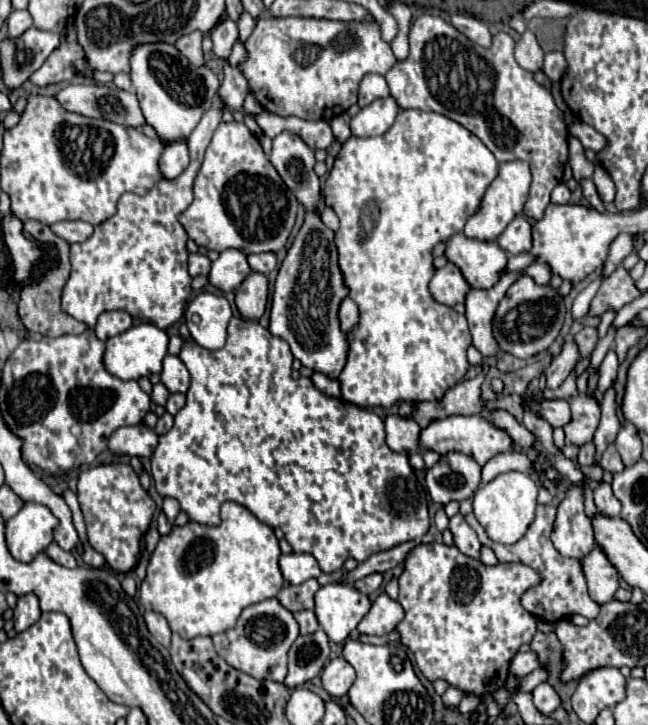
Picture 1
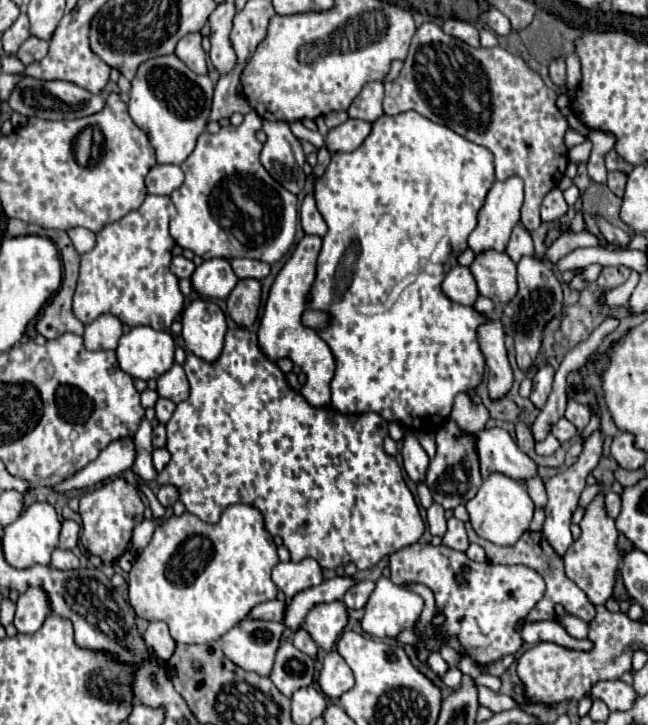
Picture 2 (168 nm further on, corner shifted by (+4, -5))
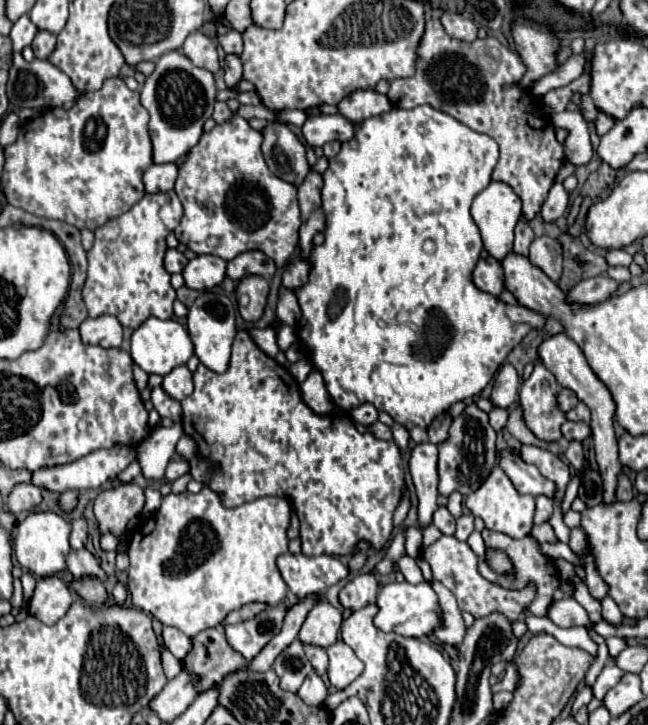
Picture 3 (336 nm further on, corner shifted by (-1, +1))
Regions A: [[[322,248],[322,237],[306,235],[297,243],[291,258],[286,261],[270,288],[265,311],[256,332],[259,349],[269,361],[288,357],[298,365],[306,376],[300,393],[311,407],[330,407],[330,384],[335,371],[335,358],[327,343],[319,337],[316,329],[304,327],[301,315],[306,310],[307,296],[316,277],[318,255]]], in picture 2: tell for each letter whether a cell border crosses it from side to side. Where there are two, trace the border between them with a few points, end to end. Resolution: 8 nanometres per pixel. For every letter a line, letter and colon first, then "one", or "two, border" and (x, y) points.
A: one

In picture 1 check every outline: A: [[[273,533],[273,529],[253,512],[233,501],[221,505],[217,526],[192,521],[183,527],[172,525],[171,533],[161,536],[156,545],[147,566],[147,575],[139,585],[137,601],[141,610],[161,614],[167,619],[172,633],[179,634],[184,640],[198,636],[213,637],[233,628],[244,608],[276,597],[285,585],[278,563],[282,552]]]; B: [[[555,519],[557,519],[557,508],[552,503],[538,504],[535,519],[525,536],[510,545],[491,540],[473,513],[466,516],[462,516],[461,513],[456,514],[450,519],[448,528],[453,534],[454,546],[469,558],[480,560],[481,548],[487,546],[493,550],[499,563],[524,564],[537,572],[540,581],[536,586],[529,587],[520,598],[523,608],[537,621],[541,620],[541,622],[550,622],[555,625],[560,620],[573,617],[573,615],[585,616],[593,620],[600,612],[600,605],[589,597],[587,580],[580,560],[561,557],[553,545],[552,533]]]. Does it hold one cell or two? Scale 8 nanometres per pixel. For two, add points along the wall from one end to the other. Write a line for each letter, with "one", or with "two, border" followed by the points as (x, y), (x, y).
A: one
B: two, border (464, 516), (466, 523), (476, 533), (477, 539), (482, 545)

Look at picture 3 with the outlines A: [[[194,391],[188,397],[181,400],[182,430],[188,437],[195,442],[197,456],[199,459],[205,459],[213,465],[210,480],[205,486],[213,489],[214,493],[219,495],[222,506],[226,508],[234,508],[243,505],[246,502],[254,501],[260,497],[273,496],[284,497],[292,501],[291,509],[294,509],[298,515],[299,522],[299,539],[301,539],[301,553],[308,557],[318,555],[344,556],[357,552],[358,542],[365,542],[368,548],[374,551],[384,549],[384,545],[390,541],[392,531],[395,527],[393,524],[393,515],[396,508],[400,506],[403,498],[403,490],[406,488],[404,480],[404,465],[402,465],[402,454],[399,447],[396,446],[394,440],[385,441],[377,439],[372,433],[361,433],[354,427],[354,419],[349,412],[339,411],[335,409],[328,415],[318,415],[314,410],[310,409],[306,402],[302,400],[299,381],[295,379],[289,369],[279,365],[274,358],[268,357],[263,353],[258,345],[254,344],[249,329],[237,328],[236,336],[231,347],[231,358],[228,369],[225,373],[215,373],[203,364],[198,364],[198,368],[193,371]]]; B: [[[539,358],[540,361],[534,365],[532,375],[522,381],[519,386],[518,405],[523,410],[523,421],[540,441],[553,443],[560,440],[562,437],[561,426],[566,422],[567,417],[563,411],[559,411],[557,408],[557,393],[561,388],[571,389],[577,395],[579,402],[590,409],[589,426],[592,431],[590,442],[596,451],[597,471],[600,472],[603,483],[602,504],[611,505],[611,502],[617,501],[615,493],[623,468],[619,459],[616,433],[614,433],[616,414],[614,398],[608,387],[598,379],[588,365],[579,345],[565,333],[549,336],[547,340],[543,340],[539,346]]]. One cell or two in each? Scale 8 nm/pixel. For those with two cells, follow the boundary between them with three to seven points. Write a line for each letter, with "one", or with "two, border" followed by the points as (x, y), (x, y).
A: one
B: two, border (540, 360), (553, 374), (561, 387)

